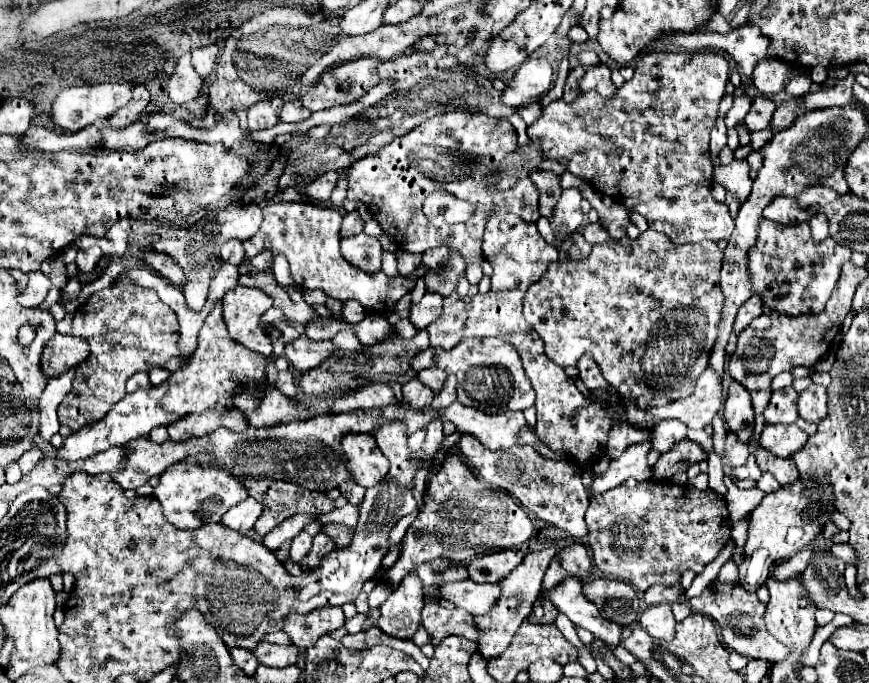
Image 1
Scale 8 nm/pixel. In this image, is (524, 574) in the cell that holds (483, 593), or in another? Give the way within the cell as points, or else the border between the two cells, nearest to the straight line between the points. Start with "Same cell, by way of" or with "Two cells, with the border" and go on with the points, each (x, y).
Two cells, with the border (475, 617), (479, 615), (488, 615), (489, 611), (491, 611), (491, 609), (497, 604), (497, 599), (501, 597), (501, 586), (499, 585), (499, 583)

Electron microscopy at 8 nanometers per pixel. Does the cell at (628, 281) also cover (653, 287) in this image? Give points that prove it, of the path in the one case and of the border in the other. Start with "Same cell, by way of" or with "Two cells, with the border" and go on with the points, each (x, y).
Same cell, by way of (638, 282)

